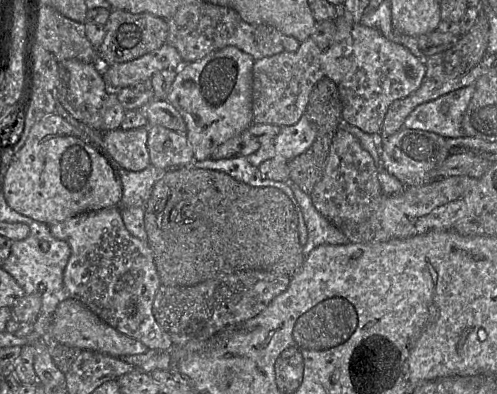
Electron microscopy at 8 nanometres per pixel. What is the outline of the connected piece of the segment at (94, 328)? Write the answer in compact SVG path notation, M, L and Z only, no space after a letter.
M74 298L62 301L56 308L48 327L48 342L95 351L113 357L145 353L149 350L143 343L126 336L103 322L82 302Z

